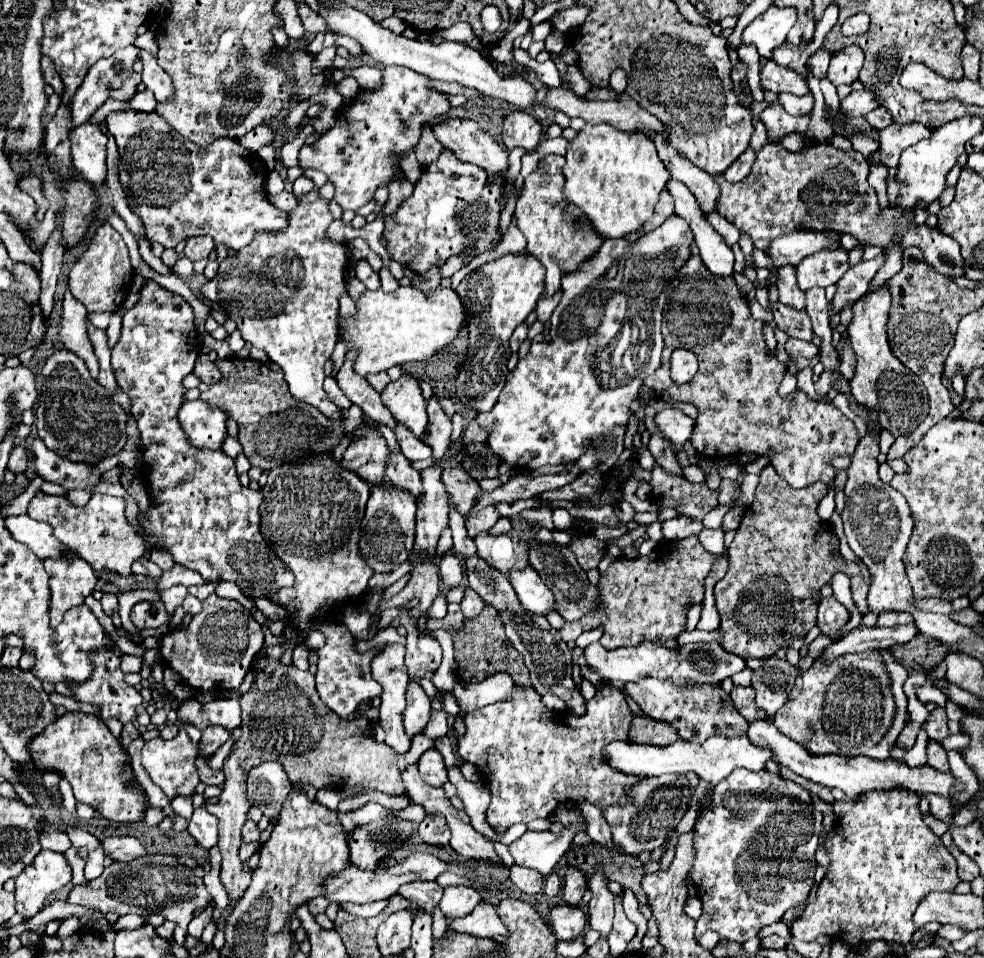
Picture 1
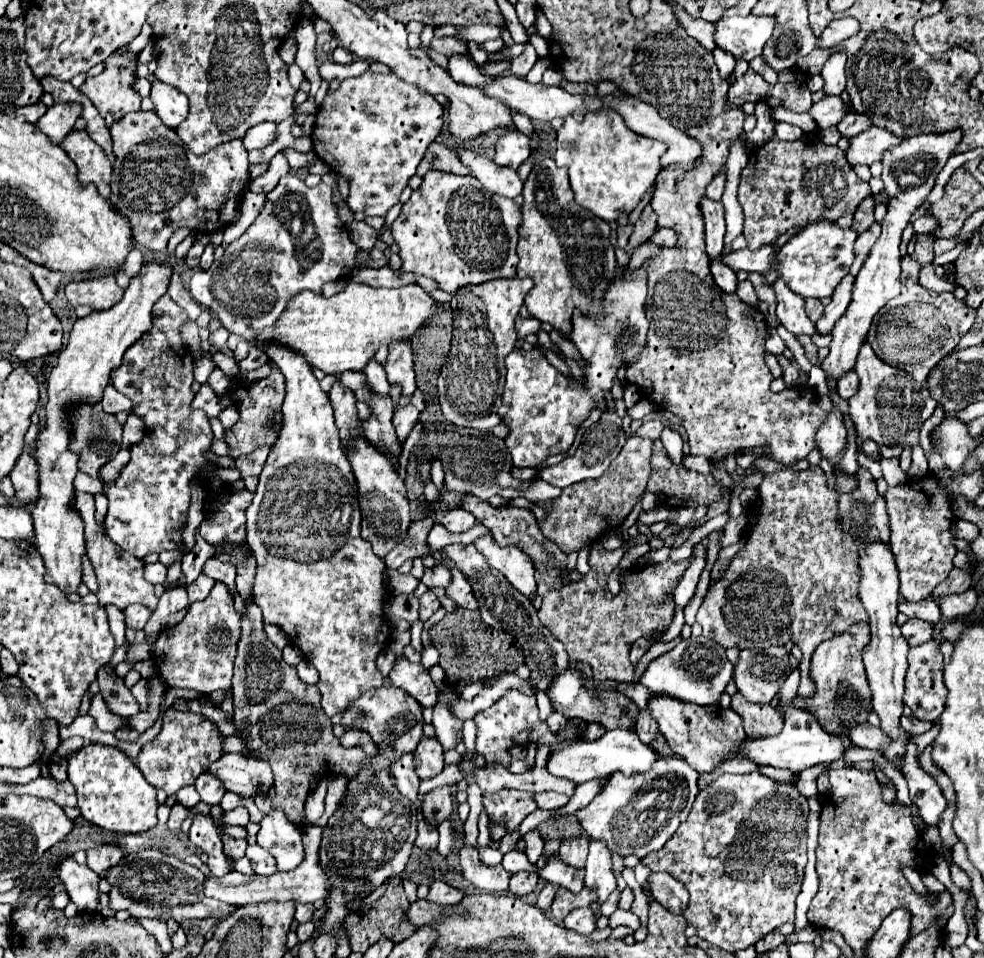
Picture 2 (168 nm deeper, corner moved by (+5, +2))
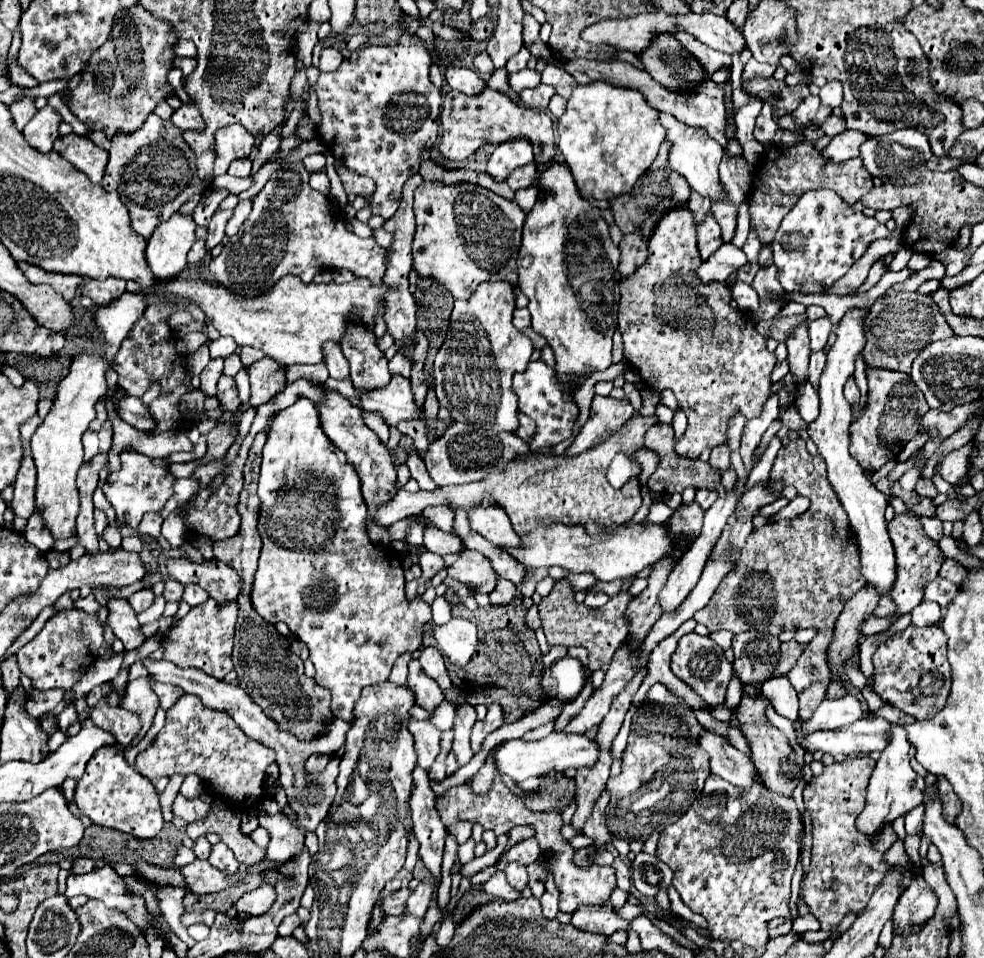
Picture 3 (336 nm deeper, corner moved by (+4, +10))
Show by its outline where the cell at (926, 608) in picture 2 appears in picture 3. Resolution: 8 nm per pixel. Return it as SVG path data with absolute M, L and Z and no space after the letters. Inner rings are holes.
M883 596L881 600L879 600L879 606L875 608L875 616L889 616L889 614L893 614L893 612L897 612L897 604L889 598L889 596Z

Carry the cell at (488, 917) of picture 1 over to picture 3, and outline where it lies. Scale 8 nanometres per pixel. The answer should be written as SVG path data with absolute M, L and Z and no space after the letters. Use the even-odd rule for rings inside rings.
M401 888L393 896L387 896L383 900L383 912L385 914L397 914L397 916L403 914L405 912L405 902L407 902L409 894L411 894L409 888Z

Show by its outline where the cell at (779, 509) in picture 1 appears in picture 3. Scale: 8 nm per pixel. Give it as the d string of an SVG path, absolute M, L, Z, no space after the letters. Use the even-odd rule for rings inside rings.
M789 442L773 462L771 474L775 482L795 486L799 496L811 500L811 506L797 518L781 520L753 530L741 552L737 566L721 580L711 602L697 610L695 622L705 624L709 632L729 630L733 634L757 630L779 636L787 630L815 628L815 638L807 644L801 658L787 674L799 696L799 716L809 720L825 698L831 672L825 662L825 650L833 636L833 626L843 604L865 586L859 574L857 540L851 536L849 518L829 486L825 460L811 456L805 442Z

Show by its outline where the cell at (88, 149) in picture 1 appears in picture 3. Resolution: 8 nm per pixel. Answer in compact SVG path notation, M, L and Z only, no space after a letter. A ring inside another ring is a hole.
M79 134L59 136L55 140L53 148L65 160L69 160L77 170L87 174L87 178L93 184L101 182L105 166L107 166L107 152L103 148L99 148L97 144L93 144L87 136L79 136Z

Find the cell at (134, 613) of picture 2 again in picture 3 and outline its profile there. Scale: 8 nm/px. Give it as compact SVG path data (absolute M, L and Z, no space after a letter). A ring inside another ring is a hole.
M139 590L139 592L135 592L135 594L131 594L129 596L129 604L133 606L133 610L137 612L137 614L141 614L143 610L147 610L151 604L153 604L153 594L149 592L149 590Z

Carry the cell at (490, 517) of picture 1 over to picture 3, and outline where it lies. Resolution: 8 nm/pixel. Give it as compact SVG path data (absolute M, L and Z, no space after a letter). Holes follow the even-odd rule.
M429 506L423 516L427 520L431 520L439 530L445 530L447 534L453 530L453 522L455 522L455 514L451 508L447 506Z

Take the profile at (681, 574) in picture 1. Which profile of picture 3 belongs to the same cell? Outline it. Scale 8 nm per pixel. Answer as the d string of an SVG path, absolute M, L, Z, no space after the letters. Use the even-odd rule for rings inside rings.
M567 578L555 582L549 596L545 596L539 604L541 628L545 628L547 642L551 646L585 646L589 652L589 670L599 670L609 666L615 650L627 640L629 620L625 618L627 604L633 600L629 590L619 592L601 608L587 608L585 604L575 602L575 590Z

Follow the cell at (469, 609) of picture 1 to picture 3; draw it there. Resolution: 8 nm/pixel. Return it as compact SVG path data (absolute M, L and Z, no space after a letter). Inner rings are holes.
M463 550L459 560L447 568L447 574L475 594L489 594L497 584L495 570L491 568L489 560L475 550Z

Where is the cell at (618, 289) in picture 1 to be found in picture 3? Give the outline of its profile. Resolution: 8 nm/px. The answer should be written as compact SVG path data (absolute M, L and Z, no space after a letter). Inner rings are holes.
M531 360L525 372L517 372L513 376L511 390L519 396L519 412L527 414L537 426L529 442L531 450L559 444L571 436L579 408L575 402L569 402L569 394L565 394L565 390L561 390L561 382L557 382L557 374L553 374L553 370L543 360Z

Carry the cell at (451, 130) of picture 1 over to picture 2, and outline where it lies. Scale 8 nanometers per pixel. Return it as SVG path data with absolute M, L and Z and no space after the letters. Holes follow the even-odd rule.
M458 148L458 150L460 150L460 160L464 162L464 166L474 170L474 176L482 182L486 190L496 192L500 196L508 196L508 198L516 198L522 192L524 182L520 180L516 170L500 168L492 160L472 150L464 150L464 148Z

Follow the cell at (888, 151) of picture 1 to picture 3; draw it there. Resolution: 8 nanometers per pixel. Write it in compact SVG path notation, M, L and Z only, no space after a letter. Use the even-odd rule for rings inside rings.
M845 130L845 132L833 136L829 146L823 148L823 156L827 156L833 162L845 162L849 158L857 158L859 146L867 140L869 140L867 134L861 134L857 130Z

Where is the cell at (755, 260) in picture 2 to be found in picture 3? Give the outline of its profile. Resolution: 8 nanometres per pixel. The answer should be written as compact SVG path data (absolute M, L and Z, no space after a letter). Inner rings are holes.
M723 244L707 262L699 266L697 274L703 282L709 280L723 282L745 264L747 264L747 256L741 248L737 248L735 244Z

